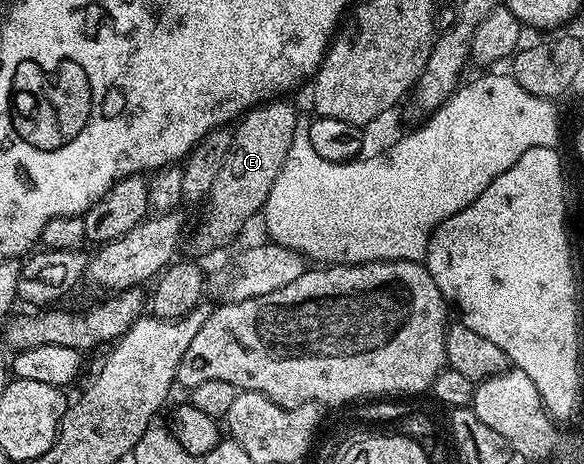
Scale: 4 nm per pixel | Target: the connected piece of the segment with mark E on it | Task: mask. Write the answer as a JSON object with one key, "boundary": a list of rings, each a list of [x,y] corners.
{"boundary":[[[286,100],[264,102],[242,115],[233,127],[234,139],[228,148],[224,168],[220,168],[220,176],[216,184],[212,184],[204,202],[206,211],[194,230],[196,249],[214,250],[217,246],[228,245],[245,228],[246,221],[257,210],[259,213],[265,207],[272,192],[272,184],[276,176],[280,176],[280,168],[284,168],[288,148],[292,148],[292,136],[296,132],[298,121],[300,114],[297,114]]]}

